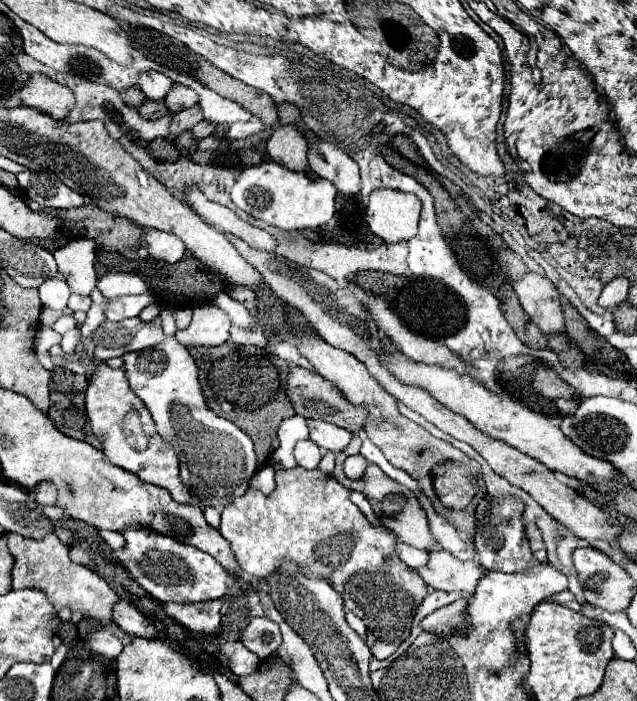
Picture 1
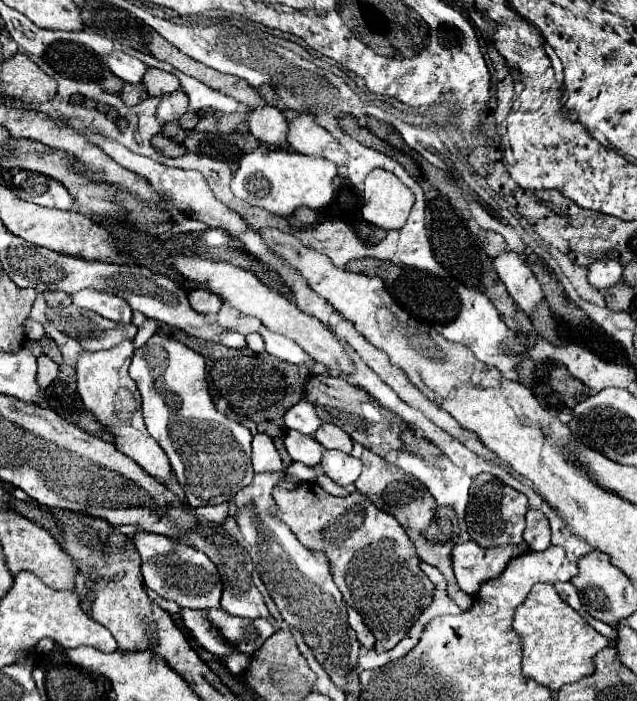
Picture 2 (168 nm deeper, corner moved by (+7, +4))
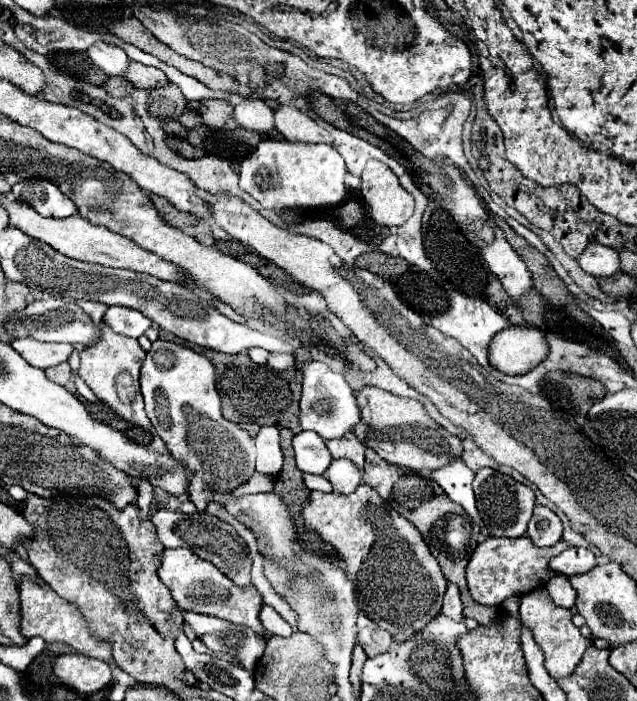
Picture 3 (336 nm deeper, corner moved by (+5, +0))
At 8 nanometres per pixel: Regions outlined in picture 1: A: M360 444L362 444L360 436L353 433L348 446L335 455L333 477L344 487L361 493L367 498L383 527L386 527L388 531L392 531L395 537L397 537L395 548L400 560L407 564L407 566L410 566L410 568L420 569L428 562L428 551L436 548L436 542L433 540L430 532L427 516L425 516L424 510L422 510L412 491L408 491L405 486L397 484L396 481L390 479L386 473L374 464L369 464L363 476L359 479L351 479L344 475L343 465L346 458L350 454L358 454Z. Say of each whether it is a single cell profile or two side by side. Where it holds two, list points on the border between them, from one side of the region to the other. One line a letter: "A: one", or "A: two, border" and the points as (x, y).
A: two, border (397, 539), (412, 546), (427, 551)

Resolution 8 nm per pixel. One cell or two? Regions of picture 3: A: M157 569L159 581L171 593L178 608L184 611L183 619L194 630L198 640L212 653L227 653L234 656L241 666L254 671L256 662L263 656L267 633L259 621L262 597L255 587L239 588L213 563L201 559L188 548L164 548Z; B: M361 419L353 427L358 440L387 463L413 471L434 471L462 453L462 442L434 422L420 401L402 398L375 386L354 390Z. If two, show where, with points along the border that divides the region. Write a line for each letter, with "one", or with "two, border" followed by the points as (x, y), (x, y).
A: two, border (184, 611), (189, 609), (240, 623), (266, 637)
B: one

